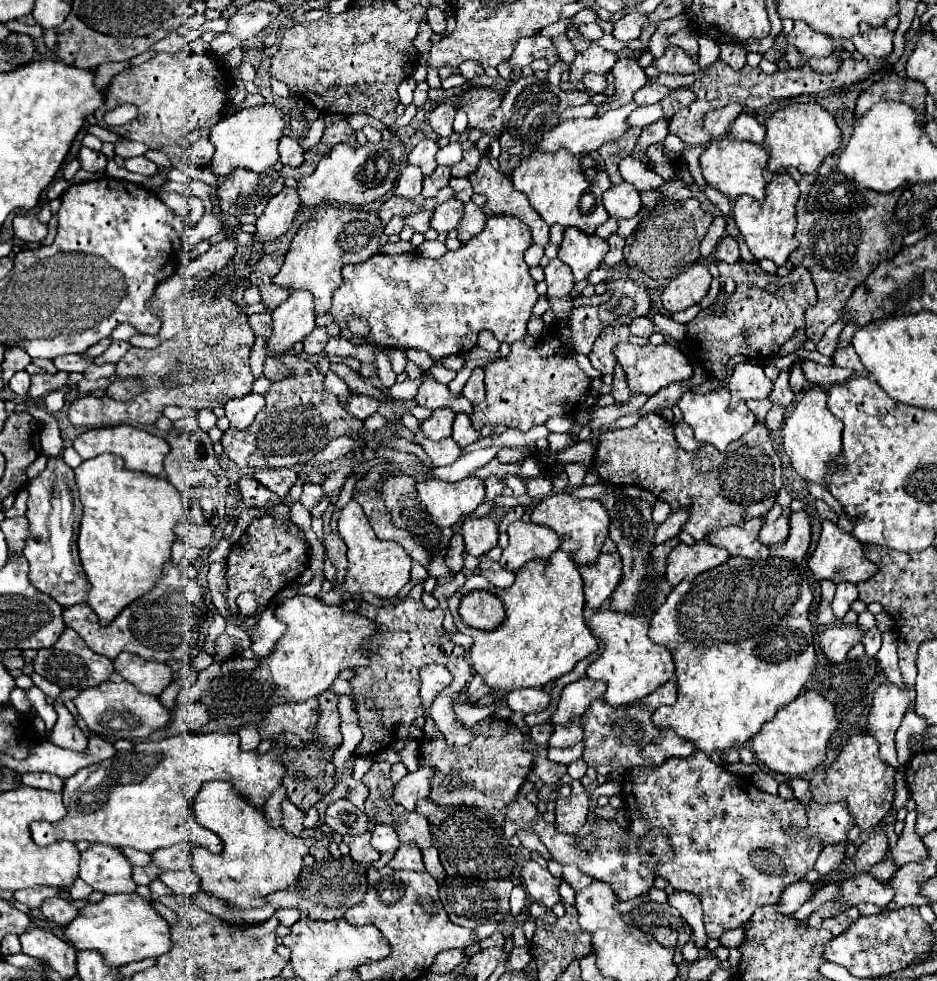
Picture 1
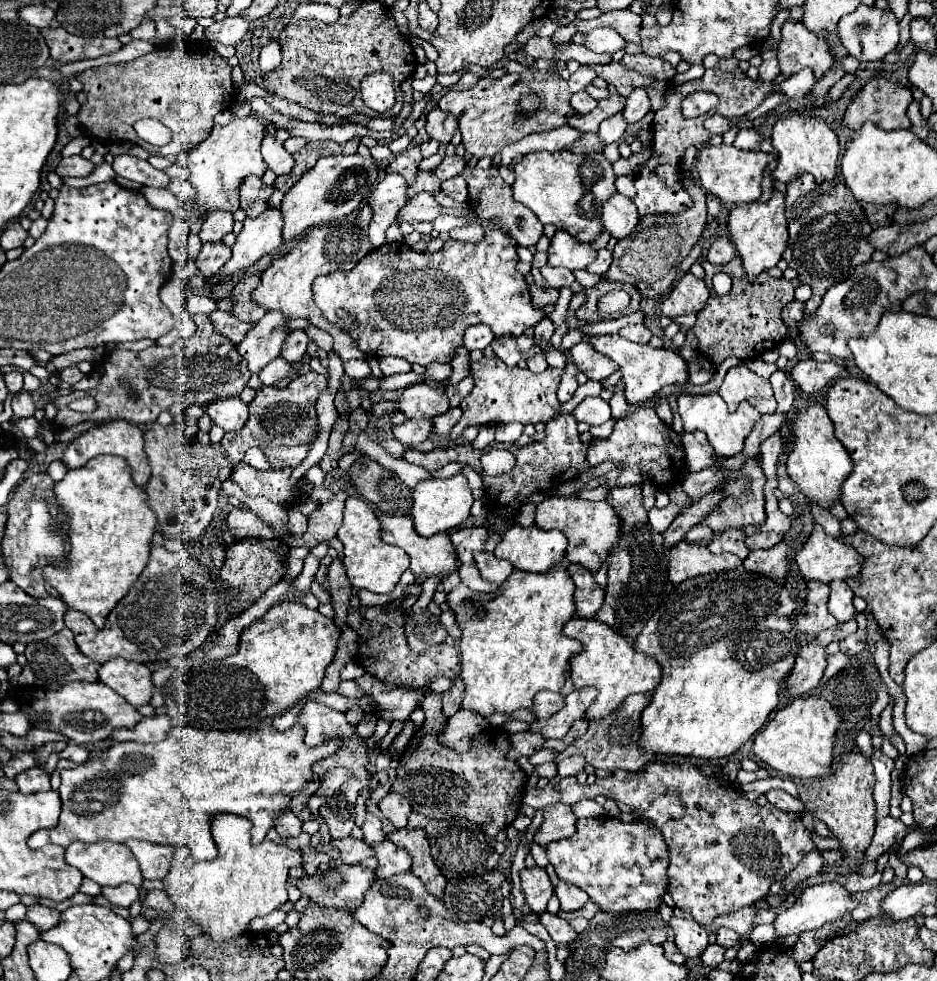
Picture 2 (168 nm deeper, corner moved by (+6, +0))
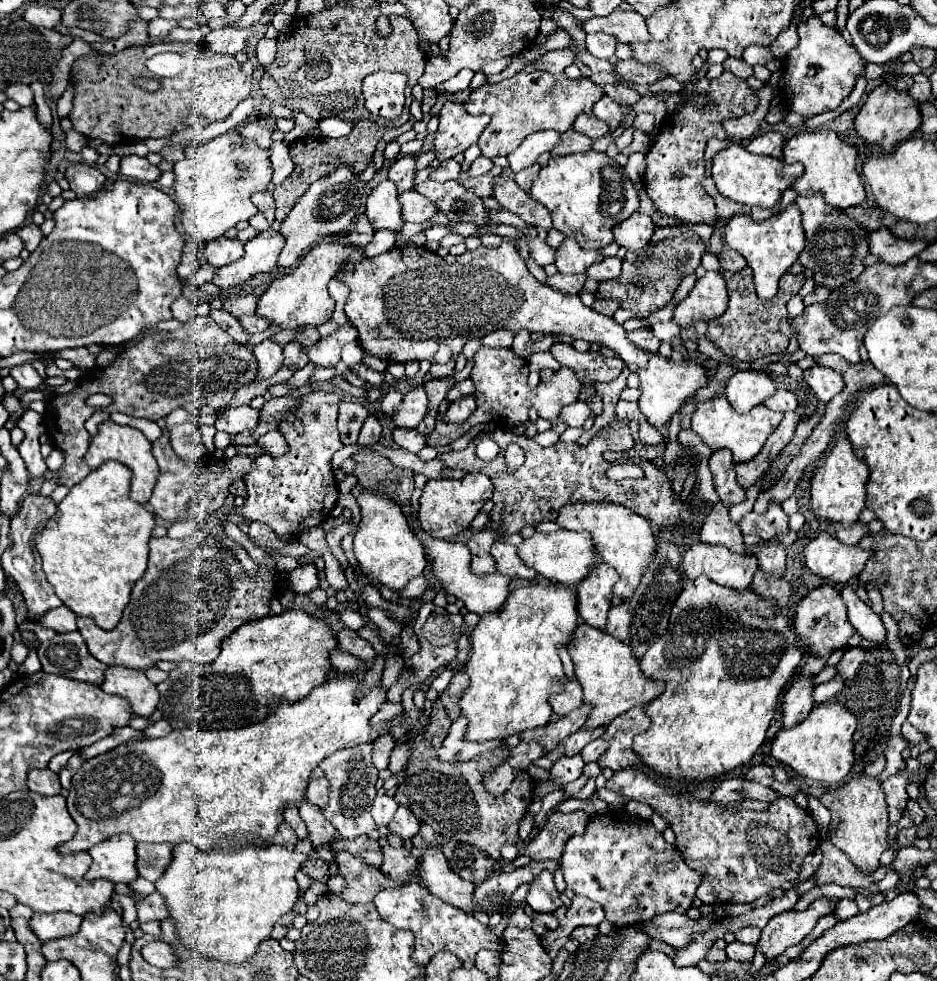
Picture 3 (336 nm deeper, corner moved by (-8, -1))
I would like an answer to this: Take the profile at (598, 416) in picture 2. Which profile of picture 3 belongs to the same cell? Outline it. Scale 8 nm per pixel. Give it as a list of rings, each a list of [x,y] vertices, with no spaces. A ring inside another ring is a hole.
[[[576,402],[576,404],[570,404],[568,408],[564,408],[564,412],[560,412],[560,416],[556,420],[552,420],[552,424],[564,422],[566,426],[582,426],[588,416],[594,416],[592,410],[588,408],[588,404]]]

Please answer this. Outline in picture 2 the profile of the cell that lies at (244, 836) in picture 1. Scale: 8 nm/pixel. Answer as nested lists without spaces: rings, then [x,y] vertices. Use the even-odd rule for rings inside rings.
[[[218,813],[210,819],[212,837],[218,847],[214,861],[202,863],[190,857],[190,851],[176,849],[168,877],[168,893],[176,907],[182,907],[186,915],[202,927],[216,941],[228,941],[250,929],[254,917],[262,917],[278,909],[288,901],[286,881],[292,867],[302,865],[302,851],[262,841],[258,845],[250,839],[250,819],[234,813]]]

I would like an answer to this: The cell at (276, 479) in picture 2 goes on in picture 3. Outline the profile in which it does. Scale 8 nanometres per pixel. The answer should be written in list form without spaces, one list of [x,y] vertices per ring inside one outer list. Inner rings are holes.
[[[316,390],[316,392],[304,394],[300,398],[300,404],[296,404],[296,408],[288,412],[288,416],[284,416],[284,424],[280,424],[278,428],[288,442],[288,452],[280,458],[272,458],[270,454],[260,454],[254,462],[254,468],[244,476],[248,494],[243,506],[235,506],[237,513],[248,520],[268,524],[276,532],[280,542],[296,542],[304,530],[320,526],[330,516],[332,508],[338,502],[338,488],[336,488],[336,480],[330,464],[334,452],[342,448],[342,442],[336,430],[338,404],[340,404],[340,396],[334,392]]]

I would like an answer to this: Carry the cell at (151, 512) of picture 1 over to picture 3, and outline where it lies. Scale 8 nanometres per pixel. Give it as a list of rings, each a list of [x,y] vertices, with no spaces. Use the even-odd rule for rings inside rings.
[[[106,462],[92,470],[82,482],[70,488],[68,496],[58,504],[56,516],[36,536],[36,550],[42,556],[46,580],[52,584],[56,596],[76,616],[90,616],[102,630],[116,628],[124,606],[130,600],[130,590],[146,572],[148,542],[154,528],[154,514],[146,506],[130,500],[130,470],[118,462]]]

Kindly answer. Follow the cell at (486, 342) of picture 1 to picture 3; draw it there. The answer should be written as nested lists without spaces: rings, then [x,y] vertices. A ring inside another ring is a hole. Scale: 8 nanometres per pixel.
[[[496,330],[496,332],[488,334],[488,336],[484,336],[482,344],[490,346],[490,348],[510,348],[512,340],[514,340],[512,332],[508,332],[508,330]]]

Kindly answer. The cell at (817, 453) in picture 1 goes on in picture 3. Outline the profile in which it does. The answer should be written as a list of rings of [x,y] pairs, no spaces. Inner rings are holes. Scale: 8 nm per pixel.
[[[840,436],[826,454],[826,458],[820,460],[820,466],[812,476],[814,514],[848,528],[852,522],[858,520],[860,512],[866,508],[866,482],[868,482],[868,466],[854,456],[850,440],[846,436]]]

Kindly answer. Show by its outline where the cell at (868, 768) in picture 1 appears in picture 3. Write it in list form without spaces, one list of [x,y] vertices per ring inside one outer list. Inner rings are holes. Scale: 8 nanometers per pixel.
[[[862,774],[850,778],[850,782],[842,788],[828,790],[820,796],[820,802],[830,810],[830,842],[840,848],[852,864],[864,872],[872,874],[880,866],[880,856],[888,848],[888,804],[884,800],[884,792],[878,780],[864,778]]]

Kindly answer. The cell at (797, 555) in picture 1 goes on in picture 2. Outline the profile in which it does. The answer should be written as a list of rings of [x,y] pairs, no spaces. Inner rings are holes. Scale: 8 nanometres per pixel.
[[[780,541],[776,547],[770,547],[770,549],[750,551],[750,555],[744,559],[744,567],[748,571],[762,573],[782,581],[788,571],[788,551],[790,547],[786,541]]]

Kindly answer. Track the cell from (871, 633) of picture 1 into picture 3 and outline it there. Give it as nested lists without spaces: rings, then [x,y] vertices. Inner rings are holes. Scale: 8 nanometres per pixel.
[[[858,646],[848,648],[842,656],[842,660],[836,664],[836,676],[844,678],[844,680],[850,680],[856,674],[862,660],[864,660],[864,650],[862,648],[858,648]]]

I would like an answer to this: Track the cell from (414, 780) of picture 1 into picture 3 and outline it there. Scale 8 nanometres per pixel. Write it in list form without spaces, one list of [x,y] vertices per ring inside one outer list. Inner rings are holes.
[[[398,806],[394,820],[388,824],[388,830],[390,830],[392,834],[404,838],[404,840],[410,840],[410,838],[414,838],[416,832],[420,830],[420,822],[416,820],[416,816],[414,816],[408,808]]]

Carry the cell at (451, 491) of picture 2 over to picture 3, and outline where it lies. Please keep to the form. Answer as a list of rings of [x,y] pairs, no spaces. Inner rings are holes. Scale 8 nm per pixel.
[[[466,474],[460,480],[428,480],[420,496],[420,508],[418,508],[418,520],[422,530],[442,540],[456,536],[458,532],[470,526],[470,522],[486,504],[486,500],[490,500],[492,492],[494,486],[486,474]]]

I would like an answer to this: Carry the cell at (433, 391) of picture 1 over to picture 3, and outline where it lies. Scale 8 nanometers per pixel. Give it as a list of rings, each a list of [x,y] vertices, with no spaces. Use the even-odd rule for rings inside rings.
[[[422,388],[410,390],[404,394],[398,410],[392,414],[392,420],[400,428],[416,428],[428,412],[428,398]]]

